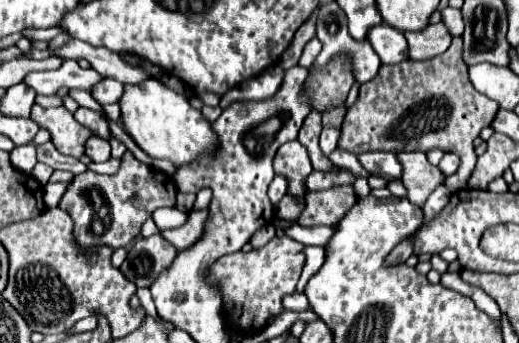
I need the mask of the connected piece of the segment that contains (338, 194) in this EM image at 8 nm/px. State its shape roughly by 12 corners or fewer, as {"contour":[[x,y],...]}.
{"contour":[[351,185],[307,193],[297,223],[335,225],[353,207]]}

